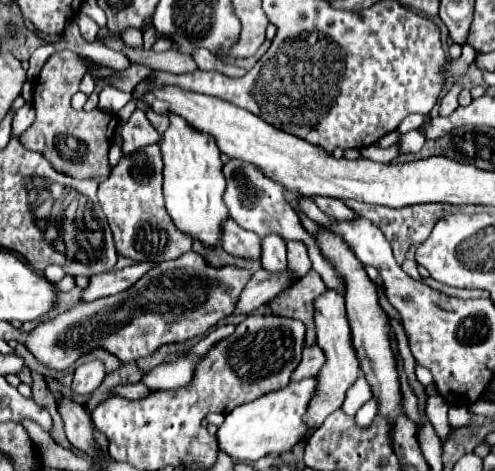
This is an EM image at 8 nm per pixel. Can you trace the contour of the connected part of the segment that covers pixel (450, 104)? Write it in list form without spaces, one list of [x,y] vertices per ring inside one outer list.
[[[456,82],[455,85],[451,85],[451,89],[443,95],[443,99],[441,99],[441,109],[439,109],[439,113],[441,113],[443,117],[451,115],[451,113],[459,107],[459,103],[457,103],[459,91],[461,91],[461,87],[459,87]]]

